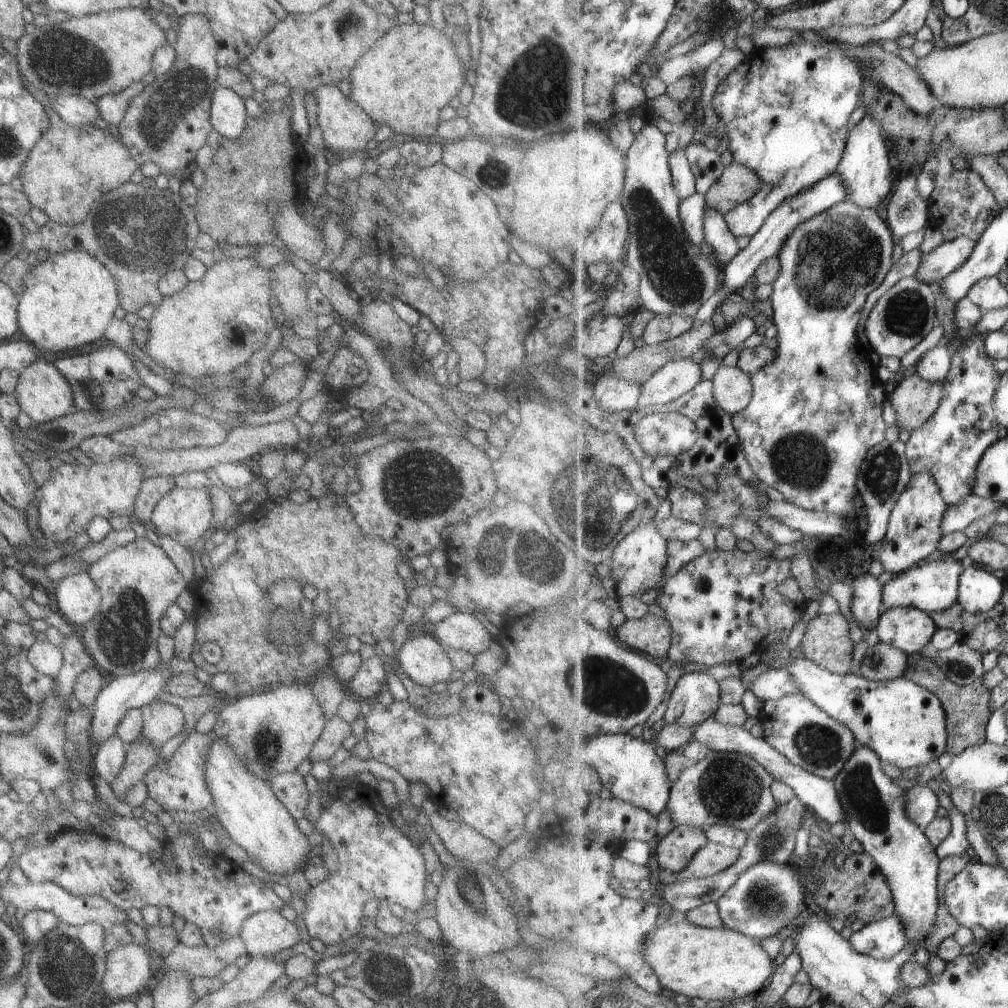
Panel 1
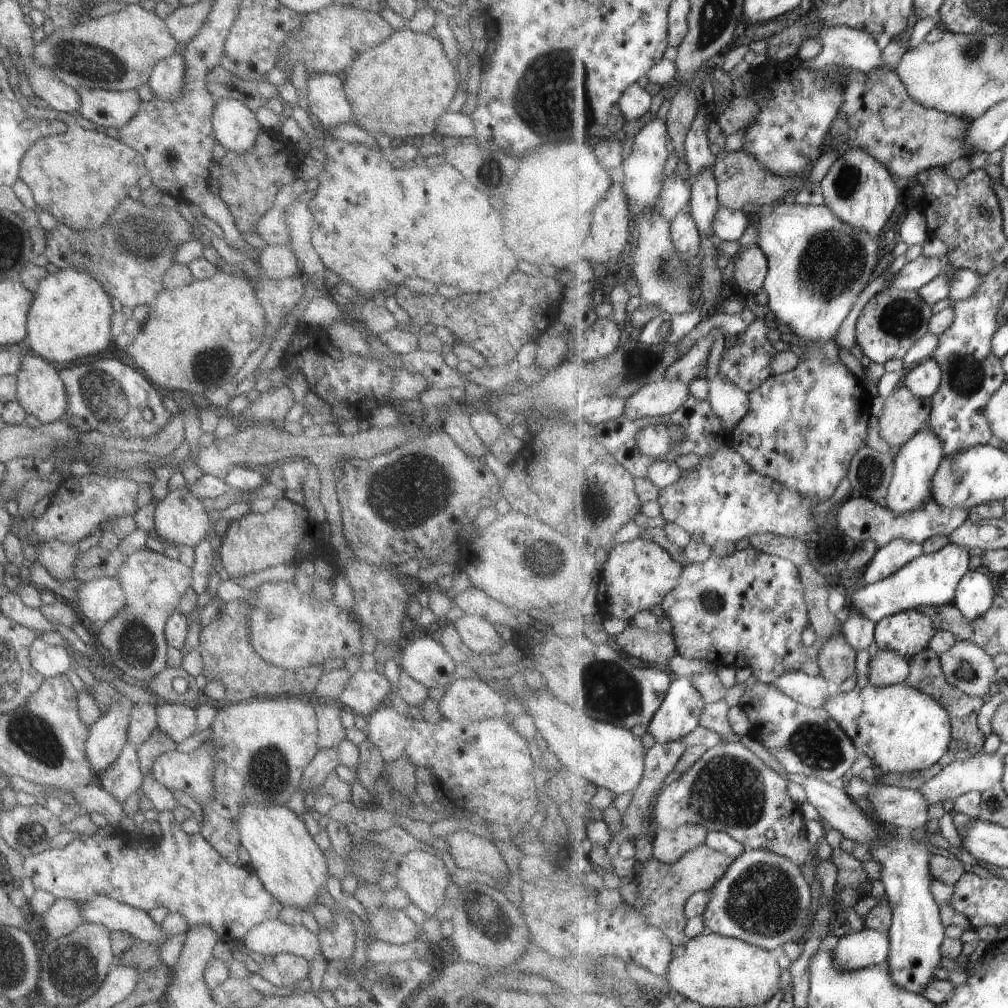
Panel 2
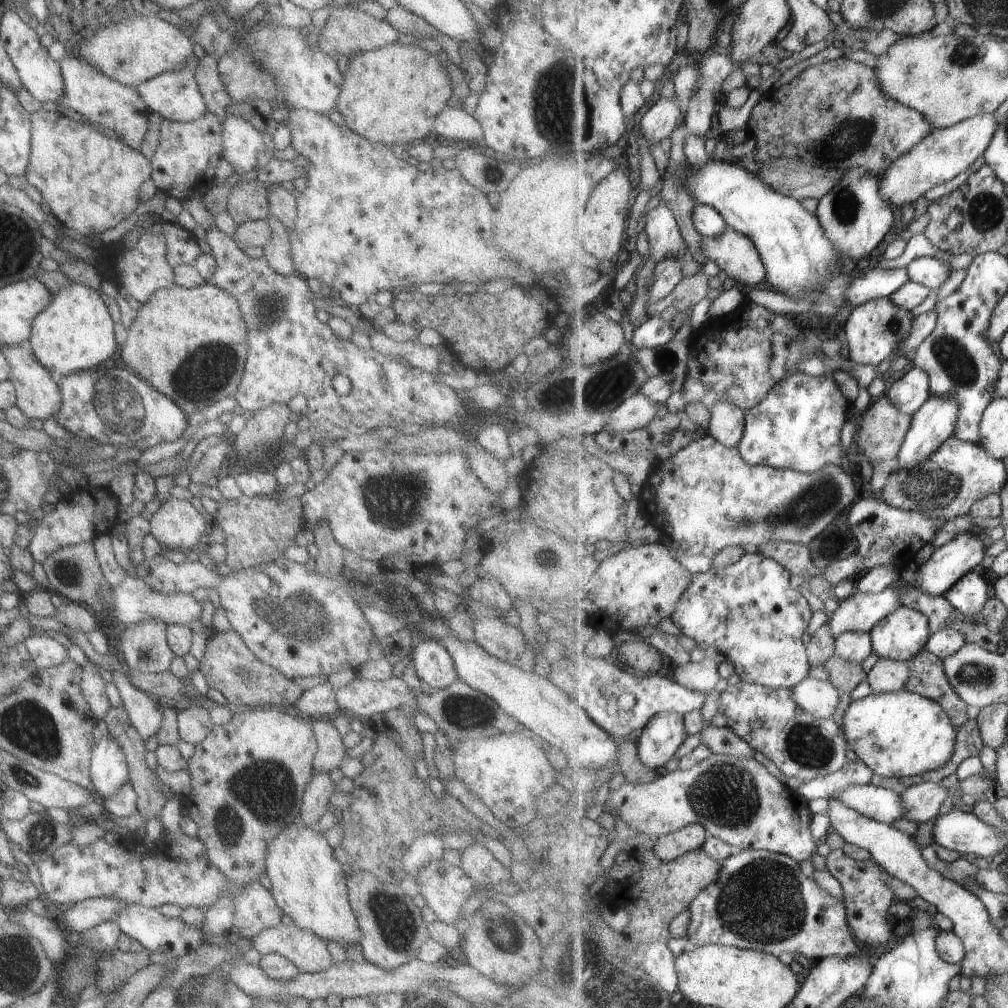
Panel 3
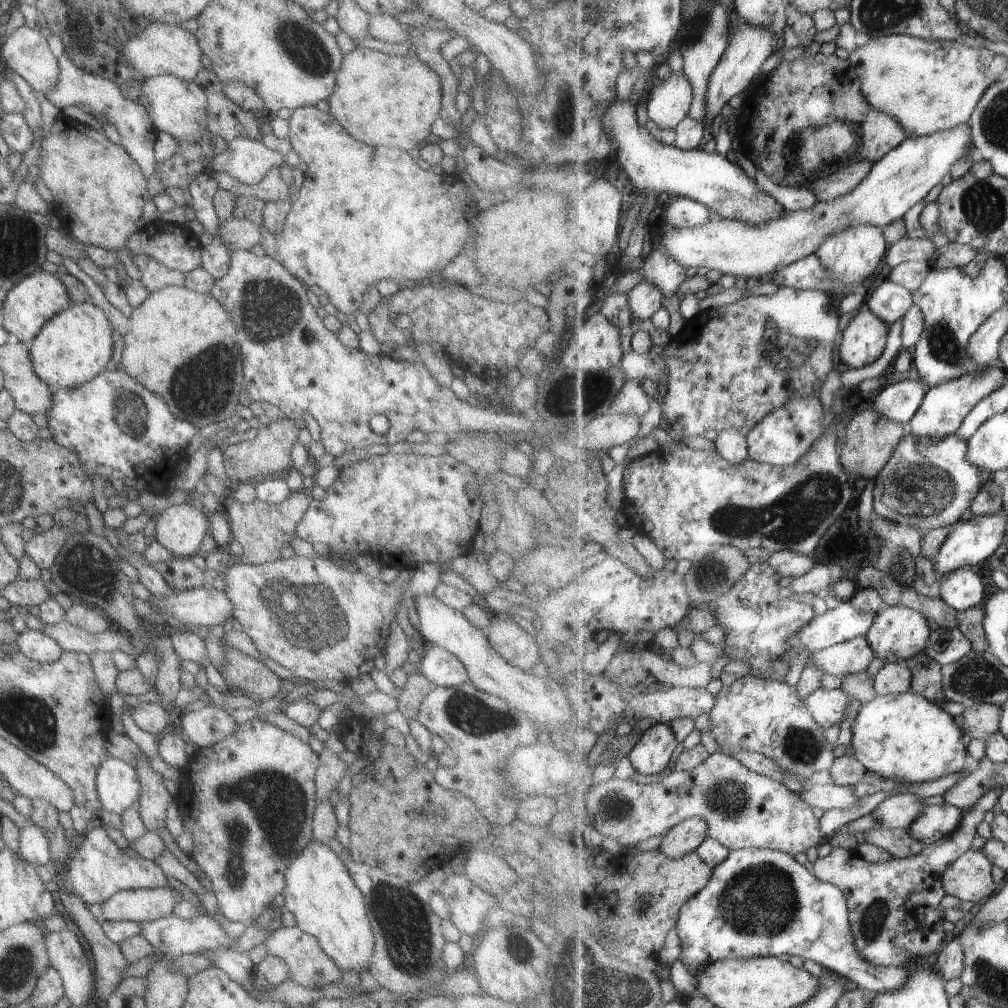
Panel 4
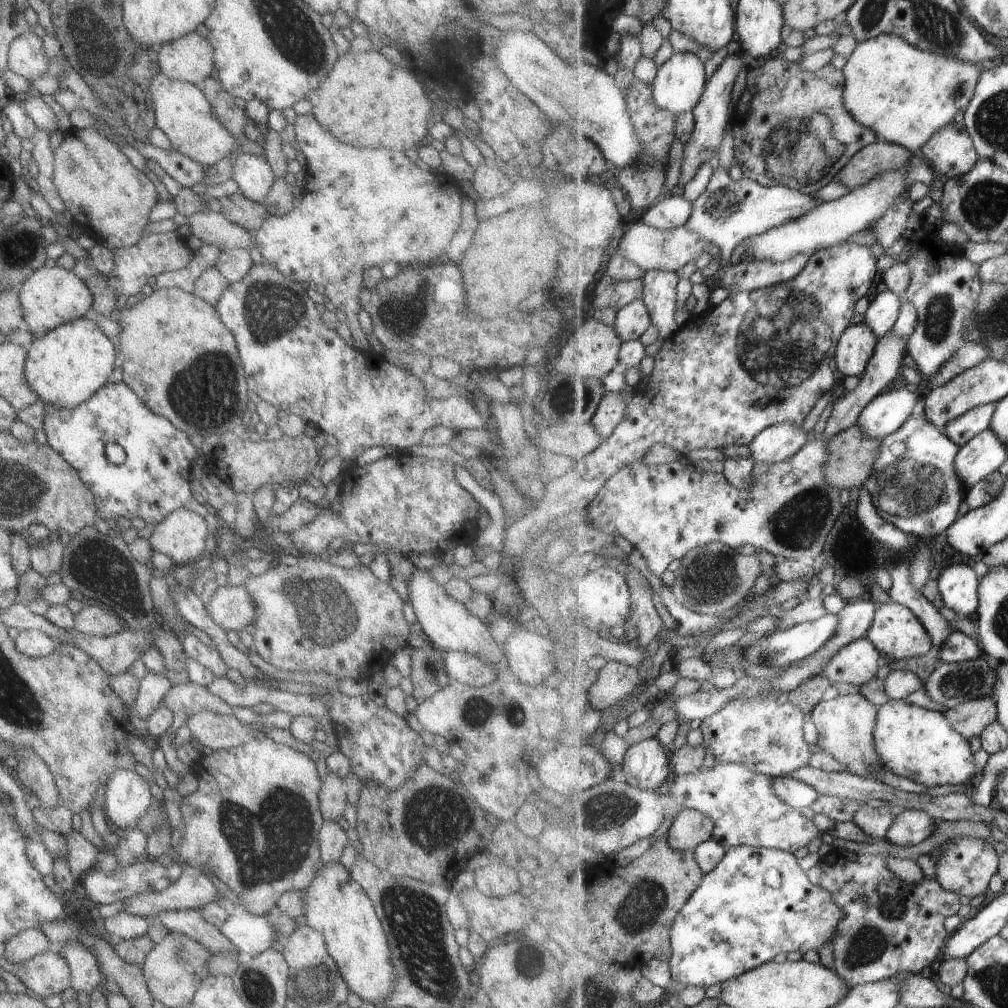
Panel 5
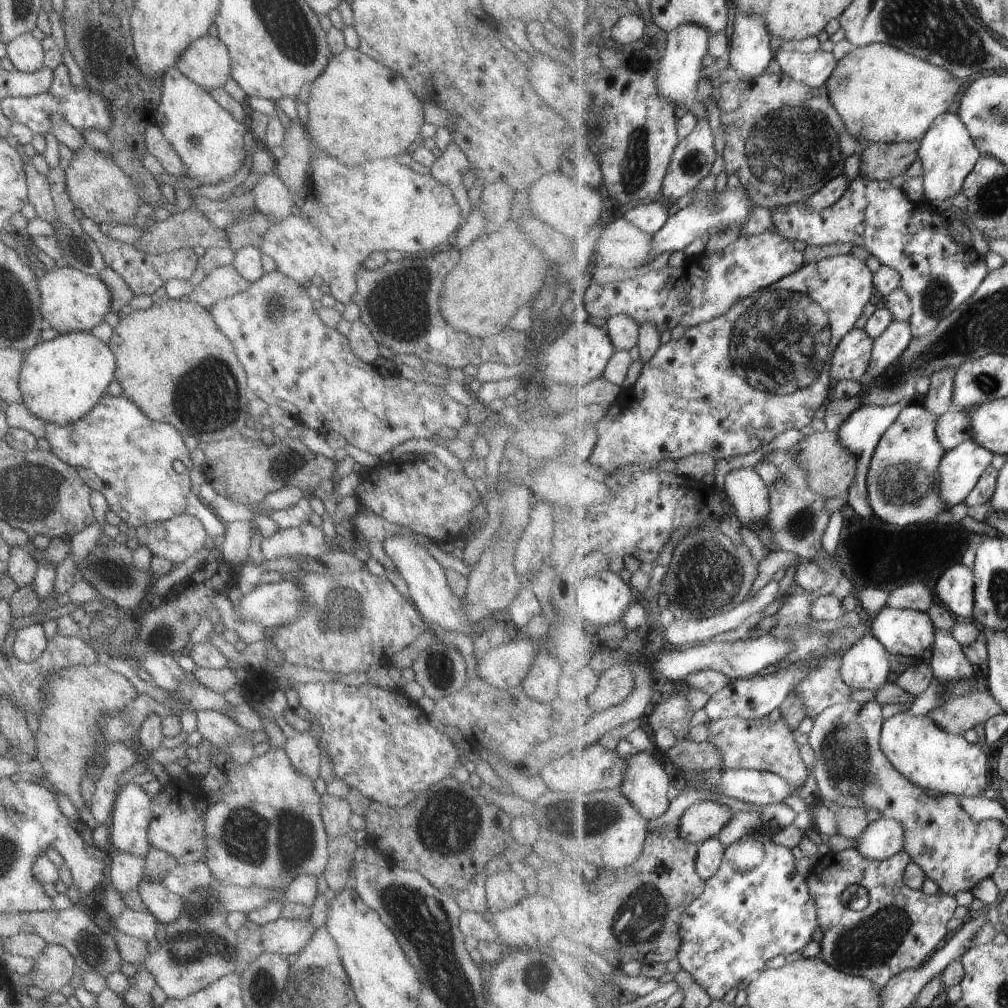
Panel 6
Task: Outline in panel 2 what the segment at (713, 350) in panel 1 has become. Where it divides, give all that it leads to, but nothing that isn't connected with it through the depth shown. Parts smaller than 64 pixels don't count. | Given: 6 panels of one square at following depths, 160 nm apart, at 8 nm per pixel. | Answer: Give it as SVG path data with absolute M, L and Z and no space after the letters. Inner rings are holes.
M715 329L705 338L702 338L694 347L689 354L679 358L666 370L664 378L668 381L680 380L689 384L697 378L697 372L703 368L706 368L709 357L711 356L715 346L714 342L716 339L714 336L719 333L720 335L726 335L722 329Z

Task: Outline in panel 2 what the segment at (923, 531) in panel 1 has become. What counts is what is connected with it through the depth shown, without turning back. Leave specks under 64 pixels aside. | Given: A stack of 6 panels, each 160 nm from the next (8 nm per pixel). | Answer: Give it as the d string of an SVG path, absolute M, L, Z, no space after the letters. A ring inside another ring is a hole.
M930 420L918 430L897 452L894 458L894 475L888 488L885 504L899 514L914 513L934 496L934 474L944 459L943 439L930 429ZM902 538L893 539L887 546L879 549L871 559L863 570L863 580L867 585L881 582L923 554L924 546L922 544L910 543Z

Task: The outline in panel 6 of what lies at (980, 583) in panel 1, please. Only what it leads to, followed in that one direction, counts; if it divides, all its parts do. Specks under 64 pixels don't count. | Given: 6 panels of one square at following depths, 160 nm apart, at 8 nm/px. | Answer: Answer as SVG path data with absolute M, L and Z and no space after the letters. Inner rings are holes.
M951 562L949 568L938 579L935 592L954 617L974 617L976 597L973 569L960 562Z

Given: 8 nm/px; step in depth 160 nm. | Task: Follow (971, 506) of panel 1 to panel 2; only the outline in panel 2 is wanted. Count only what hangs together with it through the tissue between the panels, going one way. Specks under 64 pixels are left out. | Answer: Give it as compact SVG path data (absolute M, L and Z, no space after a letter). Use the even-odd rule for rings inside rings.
M867 497L848 498L836 508L839 528L855 538L858 542L875 541L879 549L887 546L893 539L902 538L910 543L923 544L931 537L948 537L956 528L959 528L968 518L970 509L950 509L935 501L927 501L926 505L914 510L914 513L899 514L885 503L872 501Z

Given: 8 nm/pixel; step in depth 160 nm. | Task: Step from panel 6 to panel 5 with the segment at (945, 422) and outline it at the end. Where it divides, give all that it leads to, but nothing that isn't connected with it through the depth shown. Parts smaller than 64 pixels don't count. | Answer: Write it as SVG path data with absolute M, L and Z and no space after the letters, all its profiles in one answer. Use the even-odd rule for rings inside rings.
M989 403L975 407L962 417L951 421L949 426L943 430L944 433L960 447L965 446L972 438L990 428L991 419L994 418L997 408L996 404Z

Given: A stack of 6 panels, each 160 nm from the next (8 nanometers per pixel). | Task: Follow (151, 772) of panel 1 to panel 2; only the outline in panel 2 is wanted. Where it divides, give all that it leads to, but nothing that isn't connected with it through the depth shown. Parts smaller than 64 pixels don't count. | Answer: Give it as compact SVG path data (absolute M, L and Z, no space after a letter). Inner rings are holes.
M207 741L197 746L193 752L180 753L176 749L161 753L152 762L151 776L171 792L182 790L186 792L199 806L203 806L213 794L210 781L212 775L212 745Z

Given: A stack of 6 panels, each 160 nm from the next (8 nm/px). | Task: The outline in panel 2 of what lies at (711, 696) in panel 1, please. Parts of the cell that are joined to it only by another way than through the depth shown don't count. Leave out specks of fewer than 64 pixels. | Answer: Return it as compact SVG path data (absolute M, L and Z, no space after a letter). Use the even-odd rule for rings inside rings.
M680 677L671 685L661 708L647 726L655 744L683 741L699 725L706 702L691 679Z

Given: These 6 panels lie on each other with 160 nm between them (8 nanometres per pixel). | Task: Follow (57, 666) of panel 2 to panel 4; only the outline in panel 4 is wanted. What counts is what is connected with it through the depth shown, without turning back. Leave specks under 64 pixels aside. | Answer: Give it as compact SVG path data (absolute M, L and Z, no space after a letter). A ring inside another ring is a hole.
M26 628L14 645L23 656L38 663L48 663L61 654L61 647L40 630Z

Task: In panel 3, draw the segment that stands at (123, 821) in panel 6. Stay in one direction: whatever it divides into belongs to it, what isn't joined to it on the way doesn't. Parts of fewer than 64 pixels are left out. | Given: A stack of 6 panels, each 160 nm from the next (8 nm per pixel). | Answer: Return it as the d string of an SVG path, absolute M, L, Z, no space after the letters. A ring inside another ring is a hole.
M109 735L94 741L88 775L98 800L114 795L128 781L123 751Z

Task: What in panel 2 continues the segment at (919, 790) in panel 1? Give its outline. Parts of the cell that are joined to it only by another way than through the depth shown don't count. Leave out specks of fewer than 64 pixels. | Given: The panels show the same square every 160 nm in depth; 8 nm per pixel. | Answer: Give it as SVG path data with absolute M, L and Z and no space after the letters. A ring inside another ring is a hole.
M881 782L870 790L869 802L878 817L891 828L925 829L929 822L929 801L918 790L904 789Z

